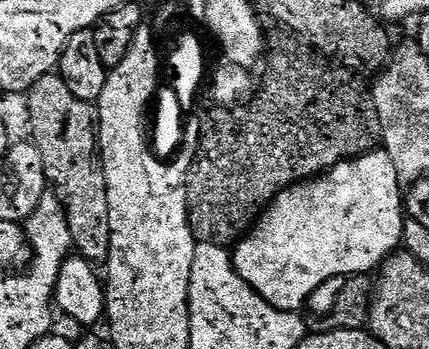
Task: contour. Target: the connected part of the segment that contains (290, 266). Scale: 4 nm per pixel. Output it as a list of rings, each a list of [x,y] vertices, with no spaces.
[[[383,150],[368,152],[364,156],[356,156],[353,160],[344,160],[338,166],[324,170],[324,173],[313,175],[311,180],[303,181],[285,189],[284,192],[277,194],[276,199],[264,209],[259,219],[255,221],[254,227],[238,244],[235,245],[231,253],[232,266],[236,269],[237,276],[262,297],[267,304],[274,306],[283,312],[299,313],[300,307],[319,290],[323,284],[328,284],[331,280],[349,278],[352,276],[363,276],[371,273],[371,268],[379,269],[384,261],[397,249],[401,247],[404,238],[404,221],[406,219],[406,200],[400,197],[402,185],[398,170],[394,170],[394,162],[390,162],[390,154]]]

